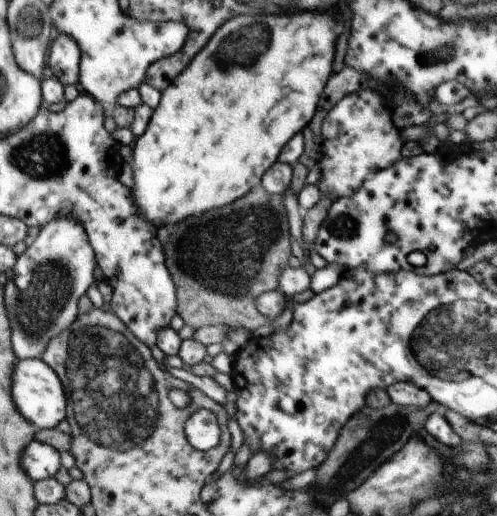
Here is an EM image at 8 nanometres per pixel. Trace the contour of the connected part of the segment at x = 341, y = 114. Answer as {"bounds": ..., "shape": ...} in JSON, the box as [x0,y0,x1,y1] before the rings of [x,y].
{"bounds":[317,90,405,201],"shape":[[[360,90],[345,96],[325,118],[322,124],[323,157],[319,162],[321,176],[317,185],[321,196],[339,201],[349,198],[375,172],[393,166],[402,158],[405,140],[393,126],[387,102],[375,90]]]}

